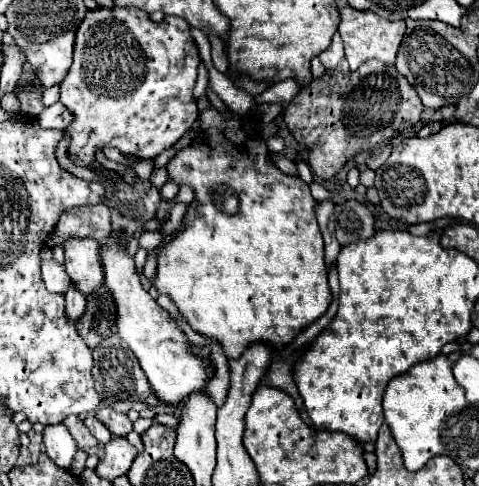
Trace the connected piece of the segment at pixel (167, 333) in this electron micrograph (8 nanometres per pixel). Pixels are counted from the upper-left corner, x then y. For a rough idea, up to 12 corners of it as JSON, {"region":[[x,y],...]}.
{"region":[[117,239],[101,245],[117,331],[151,393],[179,409],[213,359],[143,289]]}

